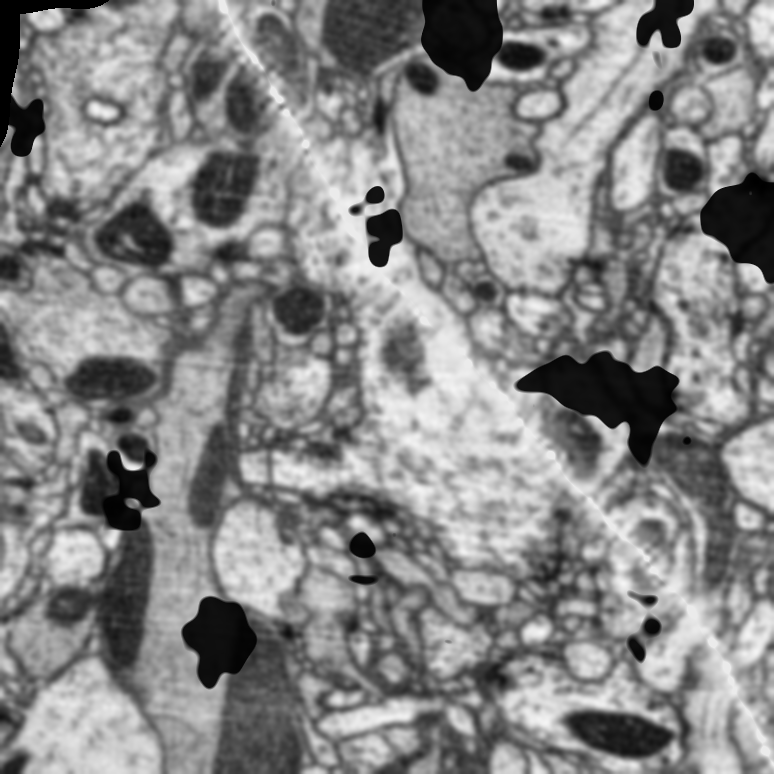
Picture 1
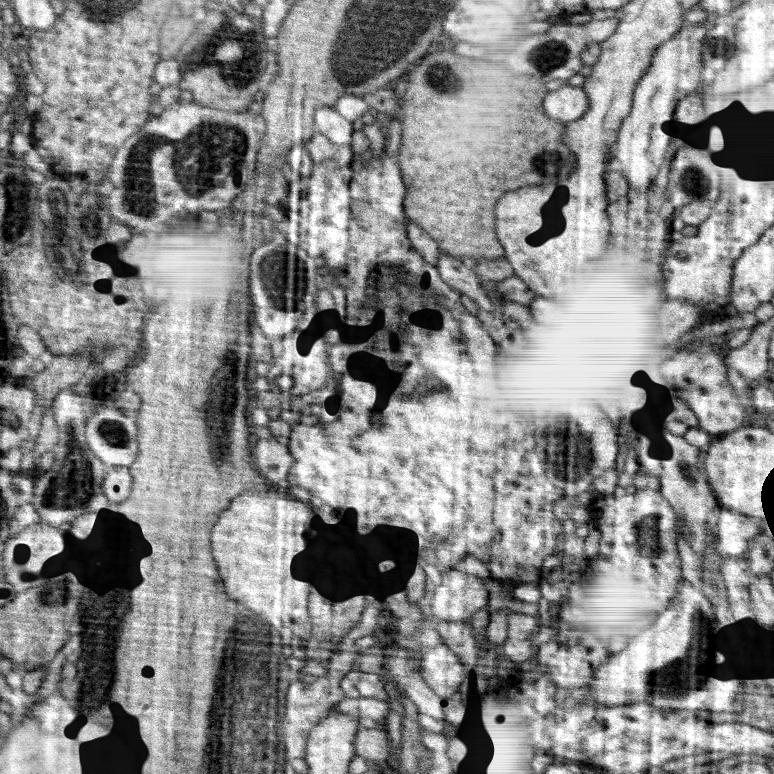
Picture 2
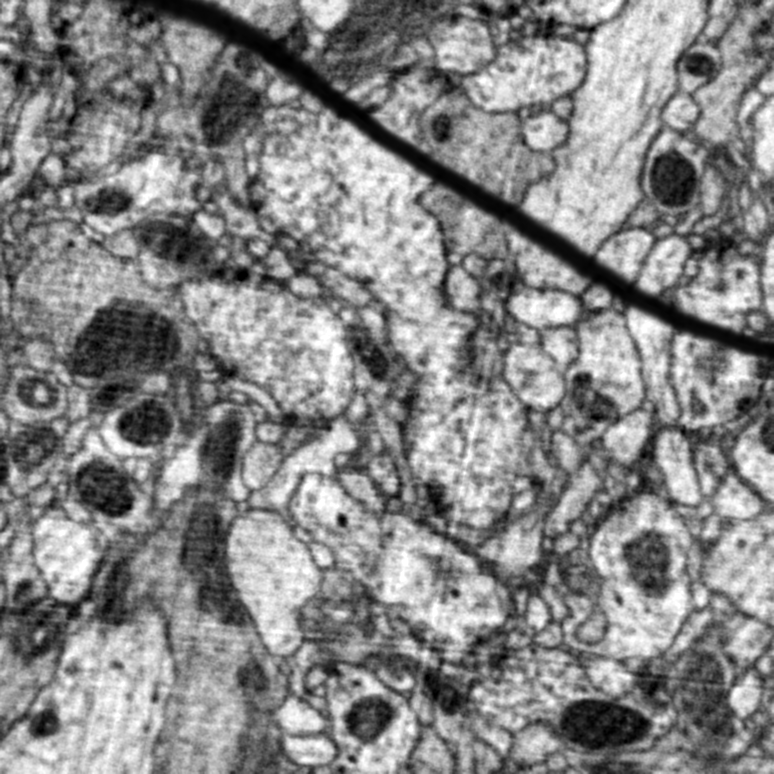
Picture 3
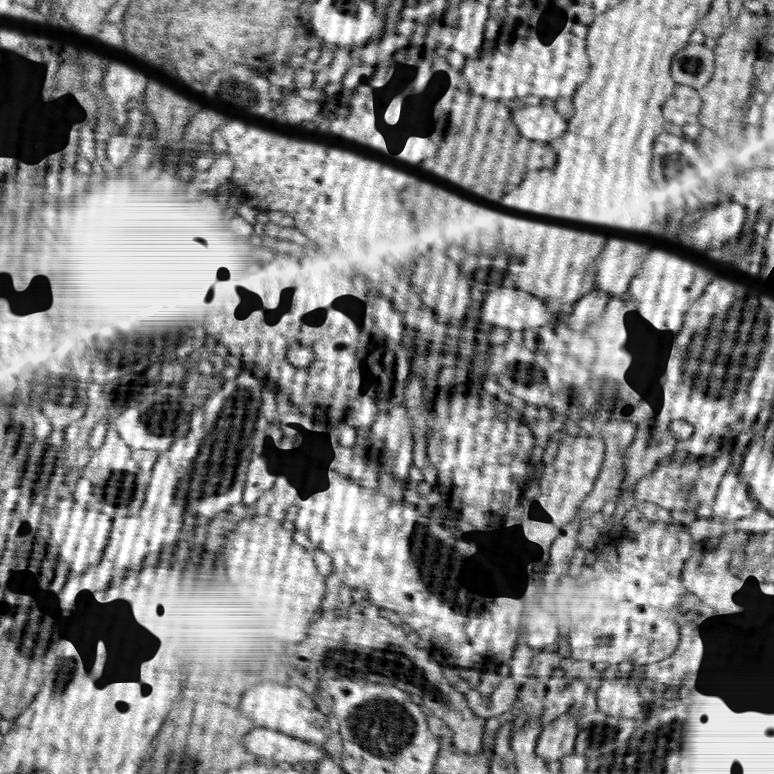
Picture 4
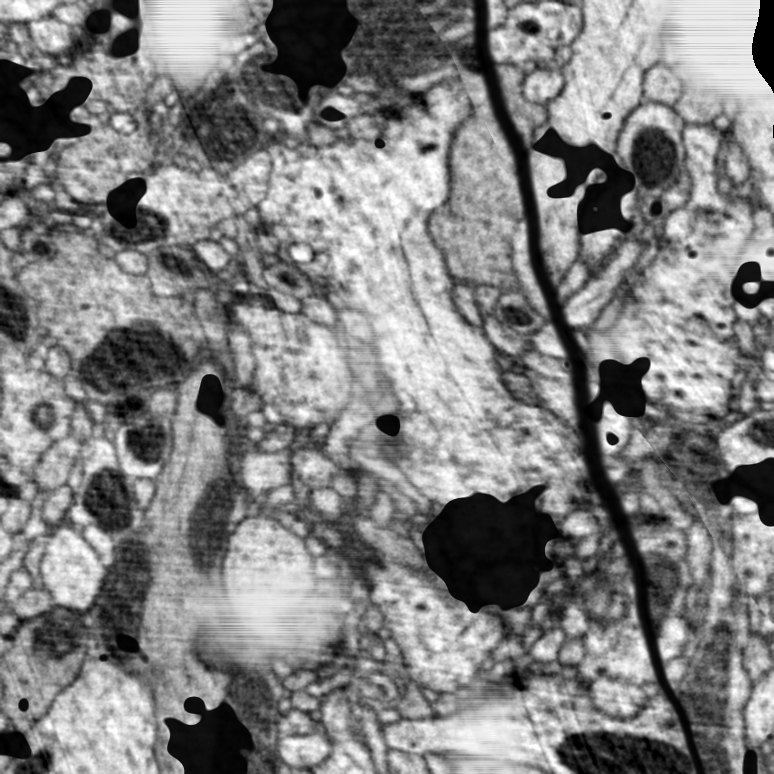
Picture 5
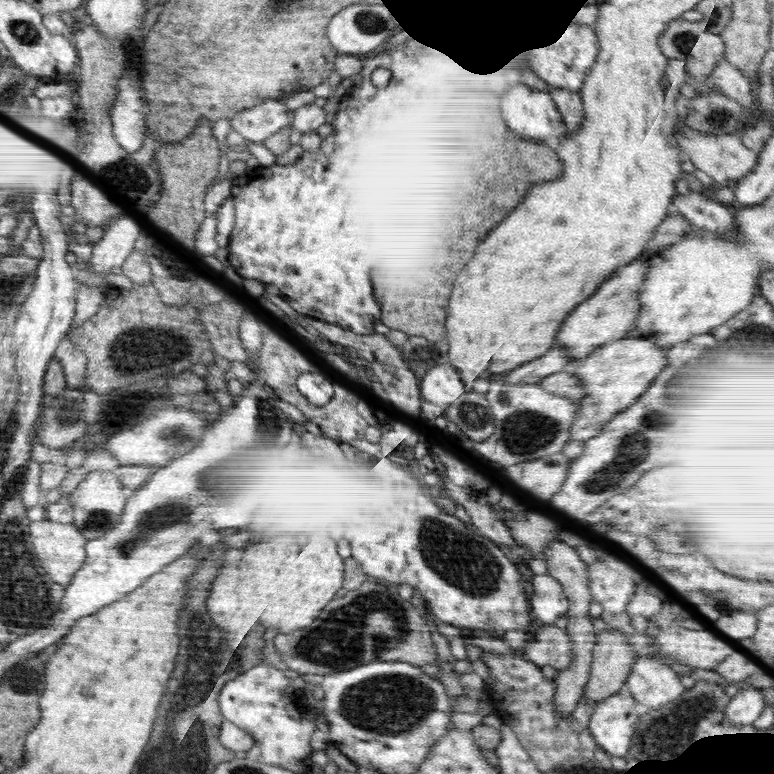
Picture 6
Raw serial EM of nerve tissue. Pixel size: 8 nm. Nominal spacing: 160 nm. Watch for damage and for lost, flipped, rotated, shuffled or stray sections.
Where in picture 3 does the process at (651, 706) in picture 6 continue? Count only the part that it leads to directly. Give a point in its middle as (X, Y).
(617, 679)

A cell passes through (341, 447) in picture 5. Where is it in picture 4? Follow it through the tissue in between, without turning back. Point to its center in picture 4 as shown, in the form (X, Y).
(276, 503)

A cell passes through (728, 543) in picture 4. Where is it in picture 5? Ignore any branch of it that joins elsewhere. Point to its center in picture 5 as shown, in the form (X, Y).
(760, 542)

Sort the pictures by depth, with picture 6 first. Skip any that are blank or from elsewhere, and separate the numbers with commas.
6, 4, 3, 5, 1, 2

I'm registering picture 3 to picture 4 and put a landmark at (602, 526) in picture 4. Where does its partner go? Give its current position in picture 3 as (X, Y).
(601, 516)

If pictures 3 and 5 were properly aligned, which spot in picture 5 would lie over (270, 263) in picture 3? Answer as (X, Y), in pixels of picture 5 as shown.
(279, 284)

